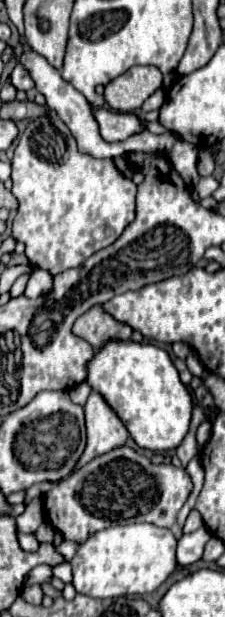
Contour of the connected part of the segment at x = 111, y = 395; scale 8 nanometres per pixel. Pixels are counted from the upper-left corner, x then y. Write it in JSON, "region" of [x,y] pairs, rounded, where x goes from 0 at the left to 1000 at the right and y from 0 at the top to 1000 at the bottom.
{"region":[[[480,553],[391,588],[382,618],[524,669],[613,724],[782,731],[836,705],[862,650],[729,566],[667,556]]]}

